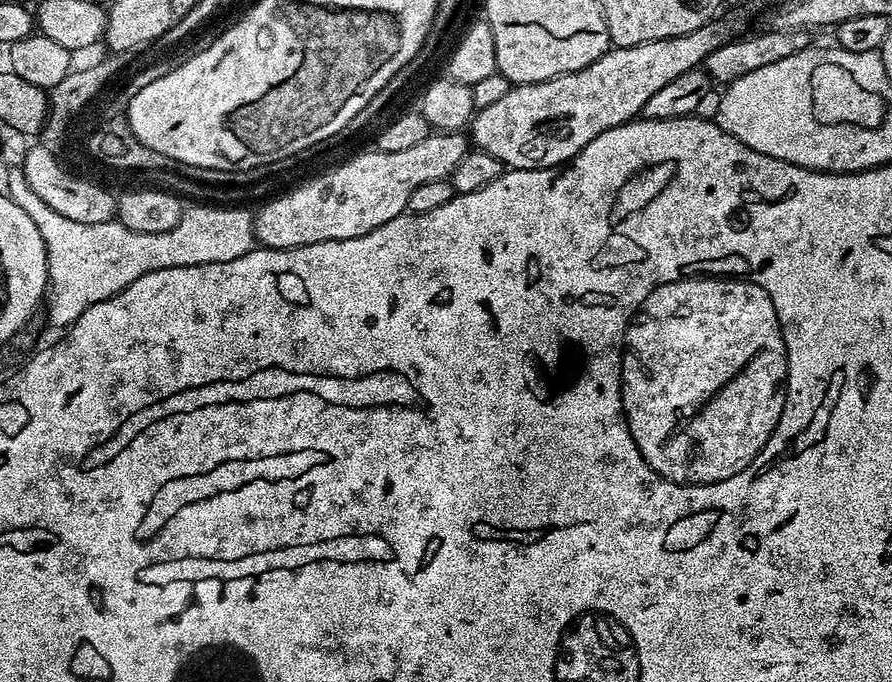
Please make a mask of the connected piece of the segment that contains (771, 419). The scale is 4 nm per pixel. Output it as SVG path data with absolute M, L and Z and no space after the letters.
M777 338L766 345L754 358L750 358L744 369L734 378L730 378L730 382L726 382L722 390L715 392L702 405L700 411L664 445L662 449L663 456L665 455L664 465L659 465L658 468L660 475L675 484L713 484L722 482L726 478L734 478L734 474L746 470L746 466L754 462L756 455L764 449L766 442L774 434L782 418L787 393L788 355L783 339Z

